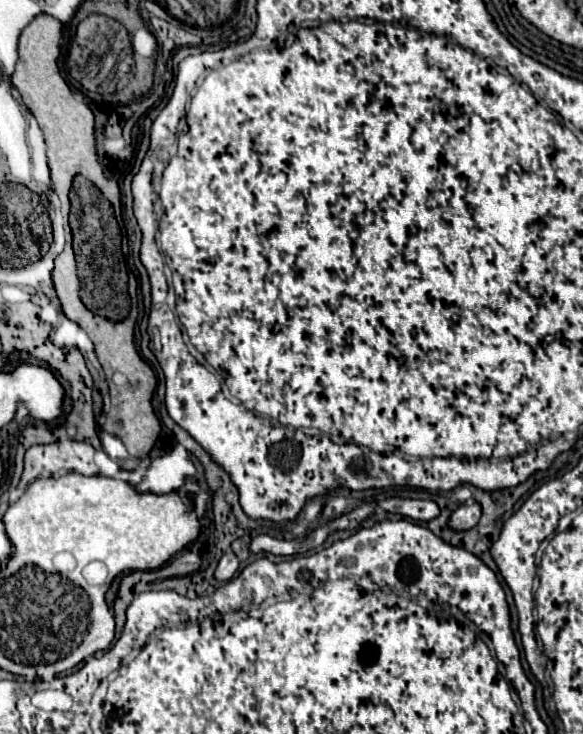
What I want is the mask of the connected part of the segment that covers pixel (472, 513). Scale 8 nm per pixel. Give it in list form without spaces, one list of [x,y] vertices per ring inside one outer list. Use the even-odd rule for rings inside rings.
[[[469,503],[469,505],[459,505],[453,515],[451,515],[451,529],[455,531],[465,531],[465,529],[471,529],[479,523],[481,519],[481,505],[479,503]]]

